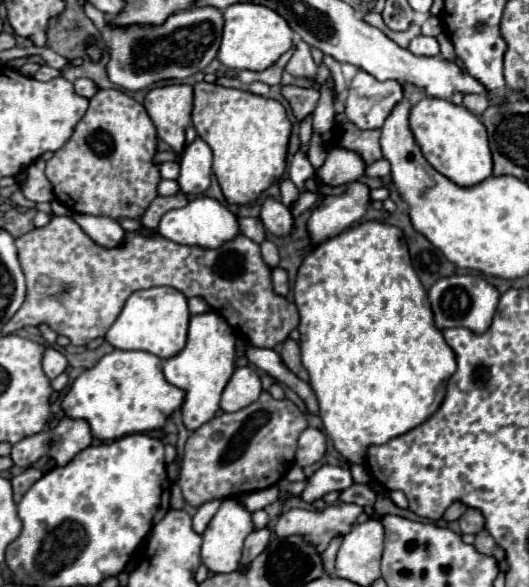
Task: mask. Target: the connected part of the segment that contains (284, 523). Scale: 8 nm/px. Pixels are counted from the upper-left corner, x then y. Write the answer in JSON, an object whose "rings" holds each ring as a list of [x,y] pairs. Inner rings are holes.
{"rings":[[[336,503],[322,511],[316,509],[290,509],[280,515],[274,525],[278,537],[304,535],[318,553],[322,553],[332,537],[346,535],[352,529],[352,523],[364,509],[354,503]]]}

